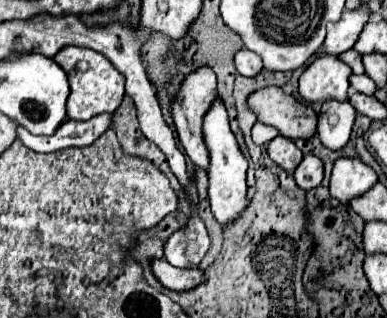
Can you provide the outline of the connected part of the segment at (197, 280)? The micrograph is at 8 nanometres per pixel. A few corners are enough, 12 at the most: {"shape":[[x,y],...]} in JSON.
{"shape":[[164,258],[152,270],[160,284],[174,292],[196,288],[204,280],[202,270],[176,268]]}

